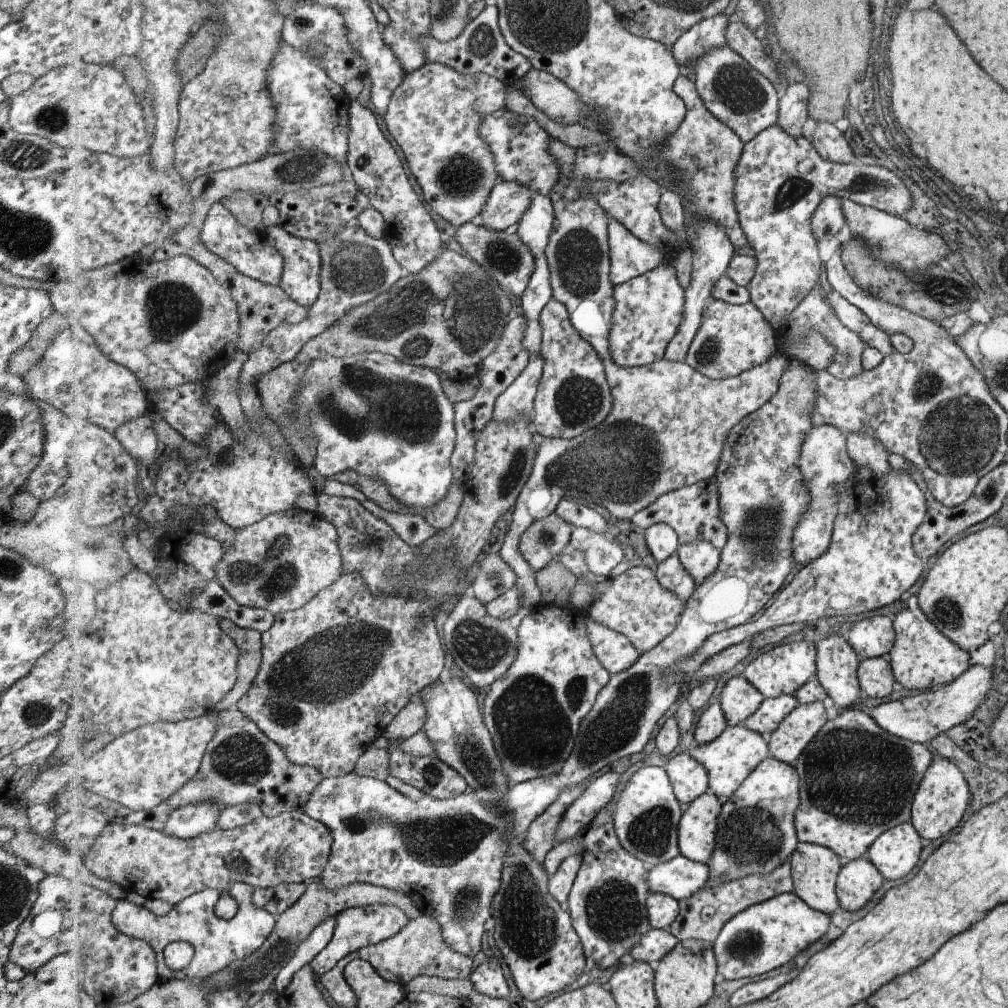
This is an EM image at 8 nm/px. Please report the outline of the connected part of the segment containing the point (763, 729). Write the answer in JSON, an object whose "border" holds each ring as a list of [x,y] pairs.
{"border":[[[794,695],[765,698],[758,712],[747,720],[746,727],[763,736],[771,735],[800,703]]]}

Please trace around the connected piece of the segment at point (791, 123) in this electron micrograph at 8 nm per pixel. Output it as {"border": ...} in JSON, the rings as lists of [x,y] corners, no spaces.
{"border":[[[792,84],[780,99],[778,125],[795,138],[801,138],[803,124],[809,118],[809,104],[813,88],[811,84]]]}

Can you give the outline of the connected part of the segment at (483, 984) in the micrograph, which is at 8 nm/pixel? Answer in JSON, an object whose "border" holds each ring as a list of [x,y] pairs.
{"border":[[[493,962],[481,964],[479,968],[475,968],[470,980],[475,989],[486,996],[499,999],[511,996],[511,990],[509,990],[501,964],[493,964]]]}

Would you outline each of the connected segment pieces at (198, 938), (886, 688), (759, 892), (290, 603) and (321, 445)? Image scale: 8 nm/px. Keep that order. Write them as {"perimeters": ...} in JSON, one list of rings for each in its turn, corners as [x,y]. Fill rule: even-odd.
{"perimeters":[[[[241,882],[231,886],[231,896],[239,902],[239,914],[231,920],[223,920],[215,914],[215,904],[221,898],[221,890],[206,888],[205,891],[193,894],[193,896],[177,904],[166,916],[156,916],[144,906],[138,906],[130,902],[123,894],[118,892],[118,904],[112,913],[111,922],[119,932],[131,936],[131,938],[146,941],[156,953],[158,958],[158,972],[161,981],[174,981],[178,978],[203,979],[222,972],[237,960],[243,960],[251,956],[275,931],[278,918],[271,912],[257,908],[253,904],[253,892],[255,888]],[[178,941],[186,941],[193,944],[195,958],[187,968],[179,971],[171,970],[166,964],[165,952],[171,944]]],[[[888,657],[863,660],[858,678],[864,695],[870,698],[887,698],[899,687]]],[[[790,861],[775,872],[771,872],[769,876],[755,874],[734,881],[721,881],[717,885],[715,882],[708,883],[706,888],[701,888],[694,896],[680,901],[679,917],[669,931],[679,941],[696,939],[714,944],[719,939],[723,928],[735,919],[735,916],[754,905],[786,893],[794,893],[794,878]]],[[[297,507],[271,514],[249,527],[235,529],[225,526],[225,544],[222,545],[225,555],[215,566],[215,580],[242,606],[265,608],[275,616],[281,612],[298,611],[344,575],[338,529],[319,513]]],[[[367,352],[357,353],[352,356],[337,357],[337,356],[325,356],[325,358],[319,358],[312,364],[310,368],[307,368],[306,376],[303,376],[301,388],[299,393],[295,397],[294,401],[289,404],[288,416],[292,417],[292,422],[297,423],[297,420],[305,418],[309,422],[308,427],[311,430],[314,439],[317,440],[317,454],[315,454],[316,470],[323,474],[328,480],[339,475],[341,472],[357,472],[361,476],[369,476],[369,478],[375,478],[375,480],[381,480],[383,484],[387,485],[391,494],[395,496],[399,502],[409,506],[409,508],[416,510],[427,510],[428,507],[437,504],[439,500],[448,496],[451,492],[451,488],[454,486],[452,468],[452,457],[454,456],[456,448],[456,411],[455,404],[447,397],[442,386],[441,378],[435,370],[431,368],[423,367],[419,368],[411,366],[411,364],[405,364],[399,358],[392,356],[391,354],[383,354],[383,352]]]]}

